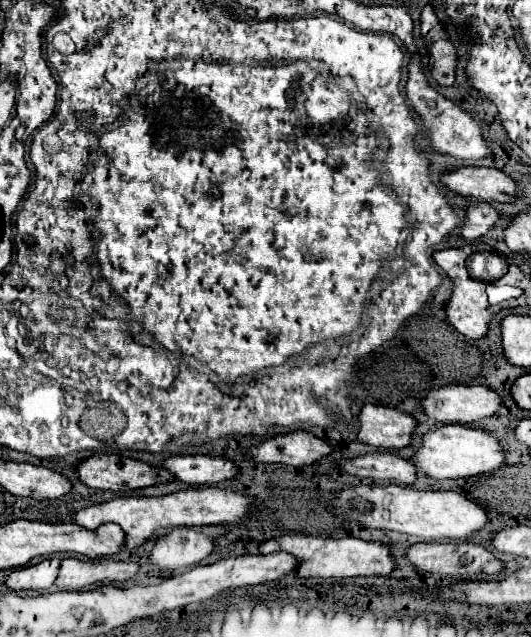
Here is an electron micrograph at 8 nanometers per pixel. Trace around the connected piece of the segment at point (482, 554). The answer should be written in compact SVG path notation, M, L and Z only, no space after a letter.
M417 543L409 549L407 559L421 571L425 573L437 573L437 575L449 575L449 577L457 577L457 579L471 579L479 573L483 575L499 575L503 573L505 565L485 547L481 545L473 545L473 543Z

